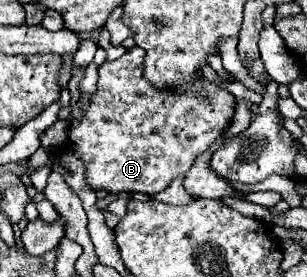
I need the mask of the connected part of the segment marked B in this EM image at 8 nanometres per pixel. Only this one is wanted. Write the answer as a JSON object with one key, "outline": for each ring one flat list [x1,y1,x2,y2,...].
{"outline":[[133,46,121,58,105,62,99,68,97,94,91,98,81,122,71,128,71,150,85,162,87,180,93,190,131,190,143,194,157,194,165,190,175,176,185,176,193,160,213,144,213,140,221,134,221,130,233,116,233,94,203,76,197,76,197,80,193,80,193,84,189,84,189,88,183,88,181,92,157,92,155,88,149,88,149,82,141,72,143,56,145,52,139,46]]}

